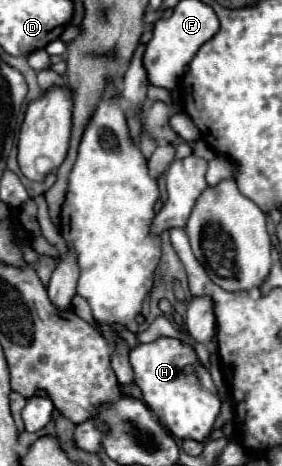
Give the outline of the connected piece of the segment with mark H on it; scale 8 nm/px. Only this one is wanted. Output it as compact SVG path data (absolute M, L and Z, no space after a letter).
M160 337L152 343L136 345L130 351L130 365L146 405L172 435L194 441L206 441L210 437L220 415L220 397L210 373L200 365L192 347L182 345L178 339Z

